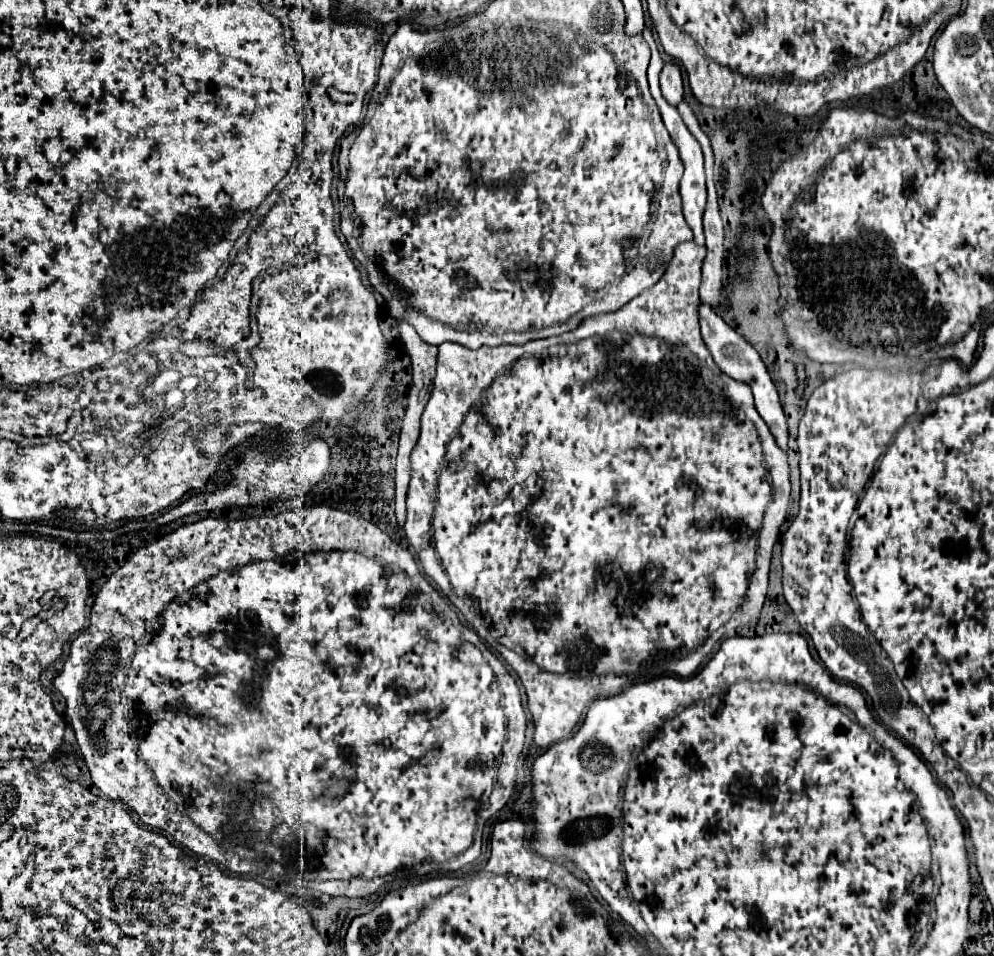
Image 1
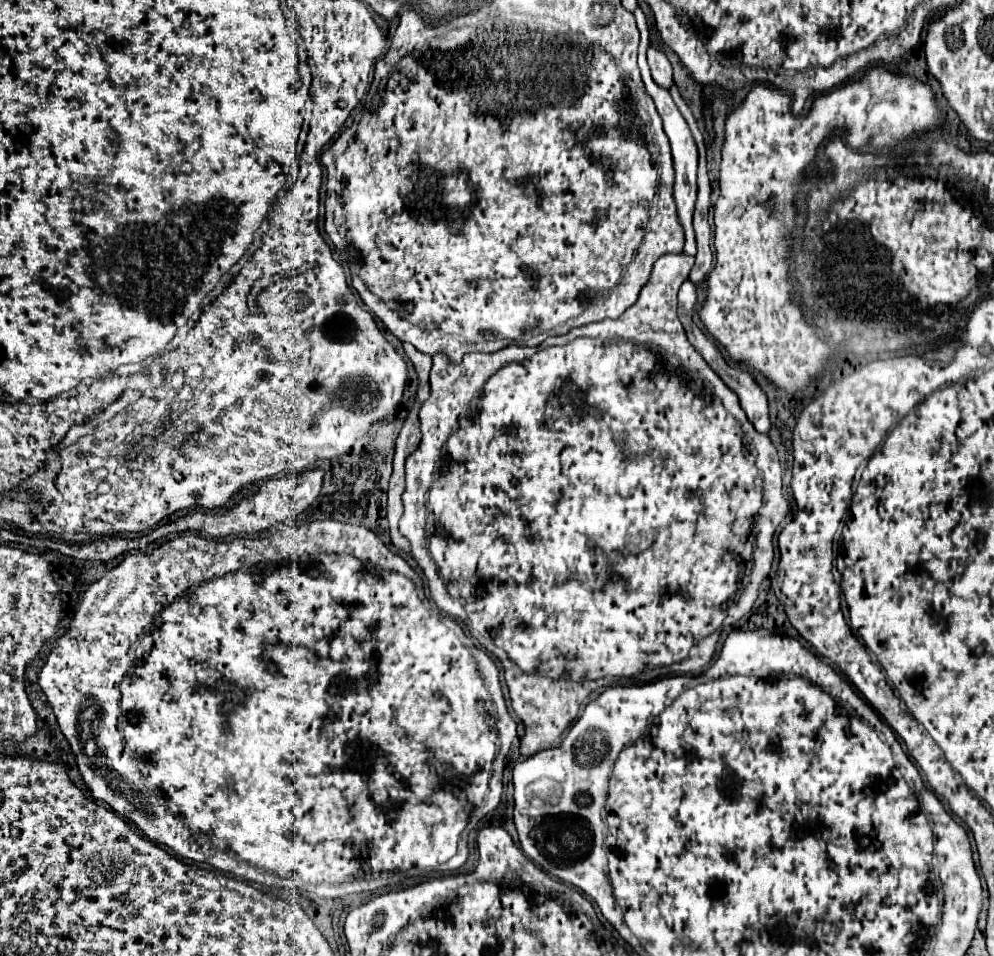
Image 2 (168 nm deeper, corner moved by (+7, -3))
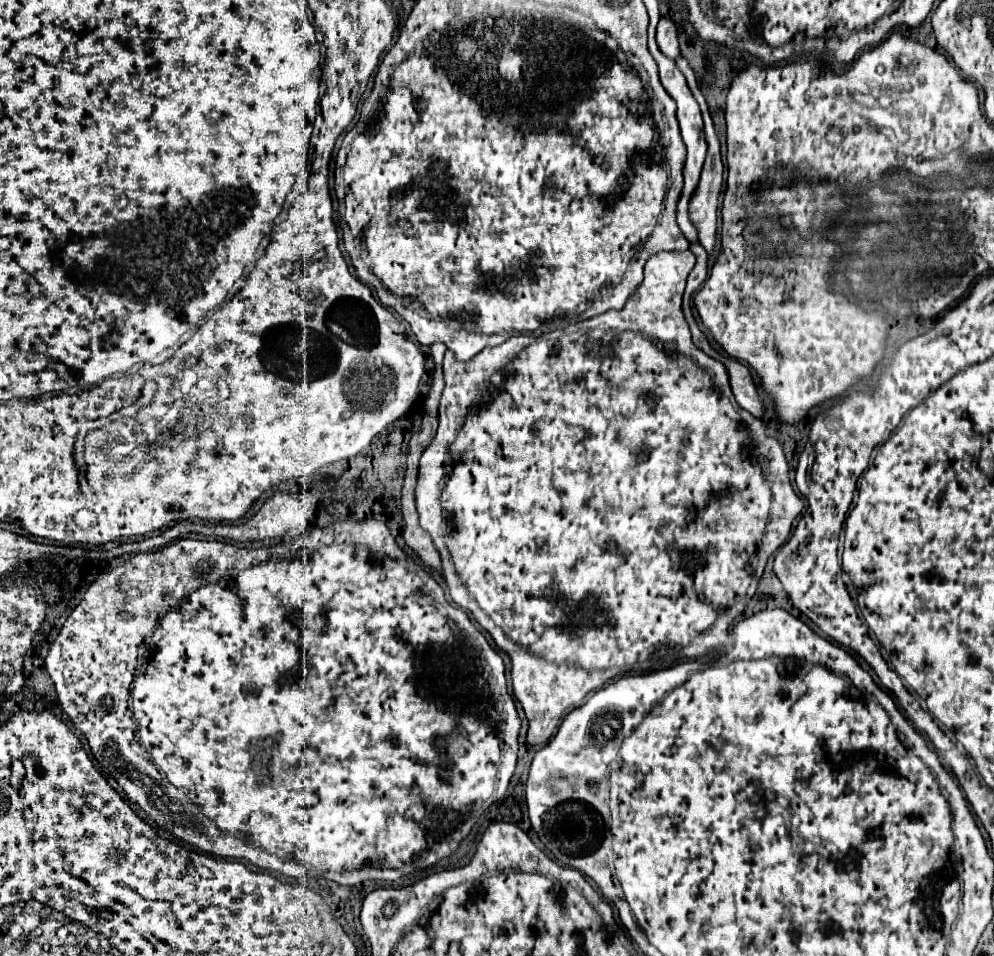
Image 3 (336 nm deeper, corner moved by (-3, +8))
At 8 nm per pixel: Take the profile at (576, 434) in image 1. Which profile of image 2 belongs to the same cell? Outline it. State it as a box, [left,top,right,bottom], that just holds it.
[400,254,790,756]

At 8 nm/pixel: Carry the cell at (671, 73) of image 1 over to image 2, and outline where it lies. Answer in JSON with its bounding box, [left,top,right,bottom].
[648,46,672,88]

